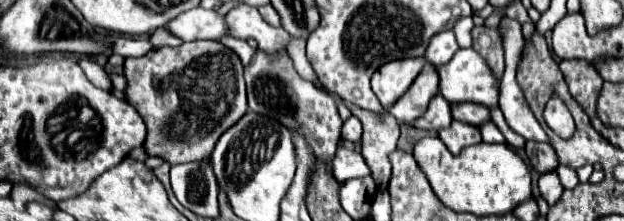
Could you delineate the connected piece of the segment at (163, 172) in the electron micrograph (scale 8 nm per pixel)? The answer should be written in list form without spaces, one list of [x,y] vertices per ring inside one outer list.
[[[163,163],[161,167],[157,167],[157,169],[153,169],[153,171],[155,171],[155,175],[159,177],[159,181],[165,185],[169,197],[175,197],[173,191],[171,191],[171,183],[169,183],[169,163]]]

